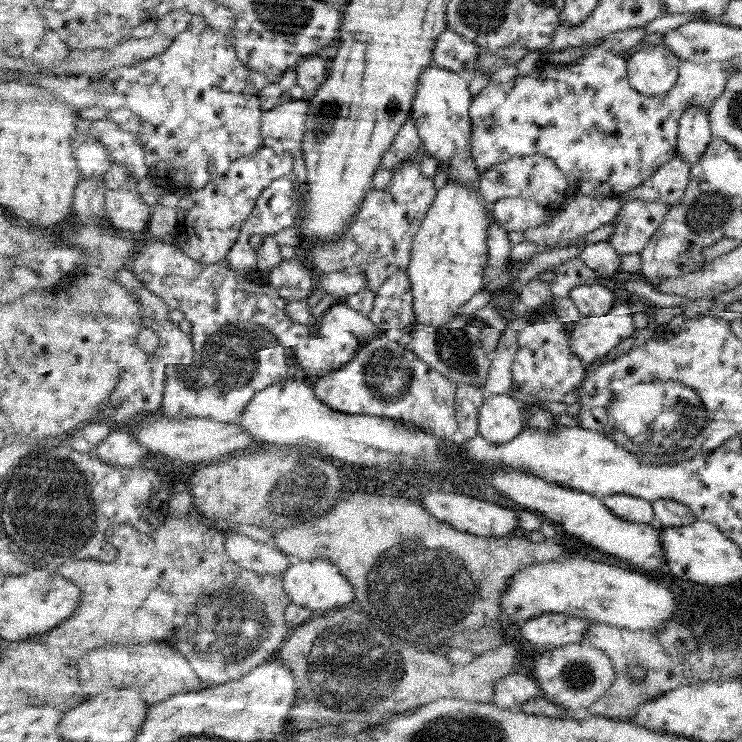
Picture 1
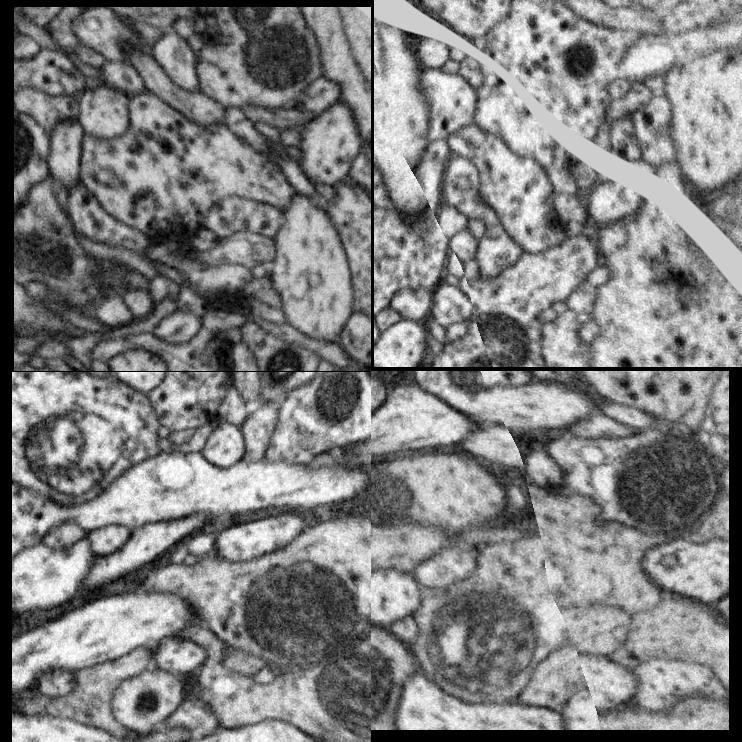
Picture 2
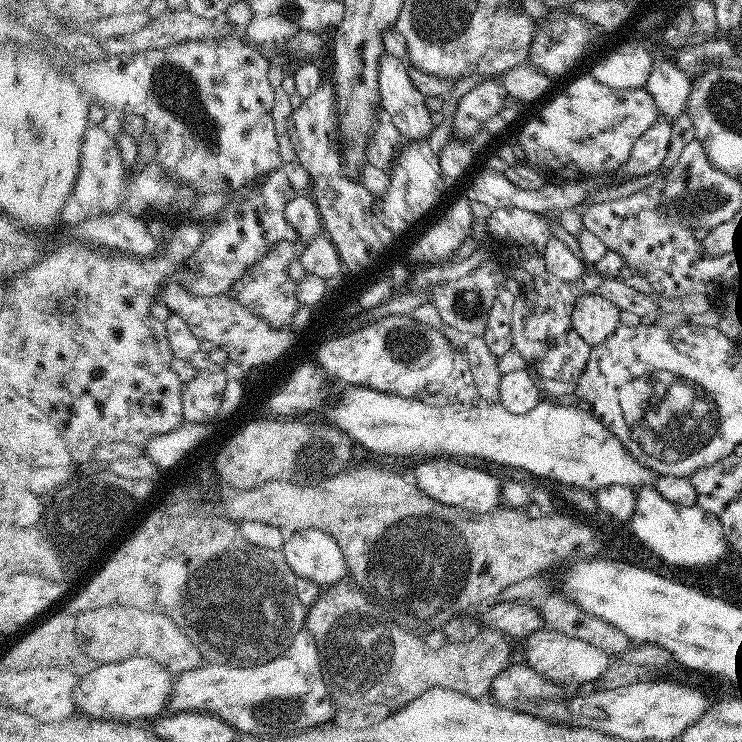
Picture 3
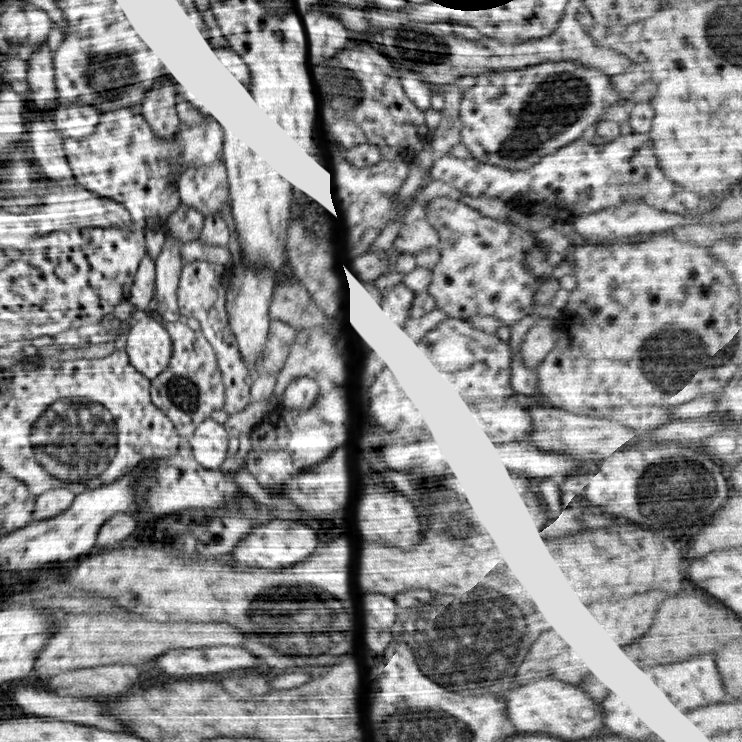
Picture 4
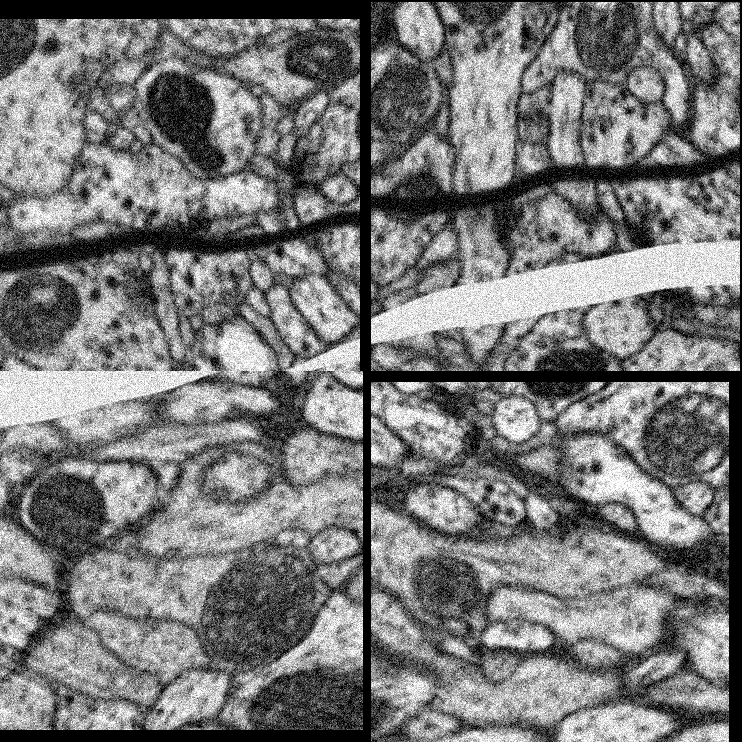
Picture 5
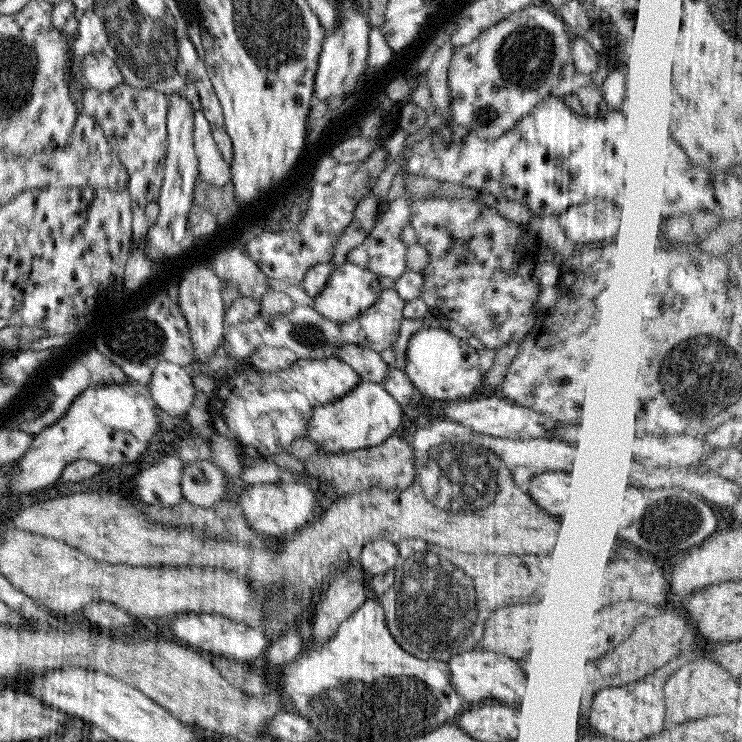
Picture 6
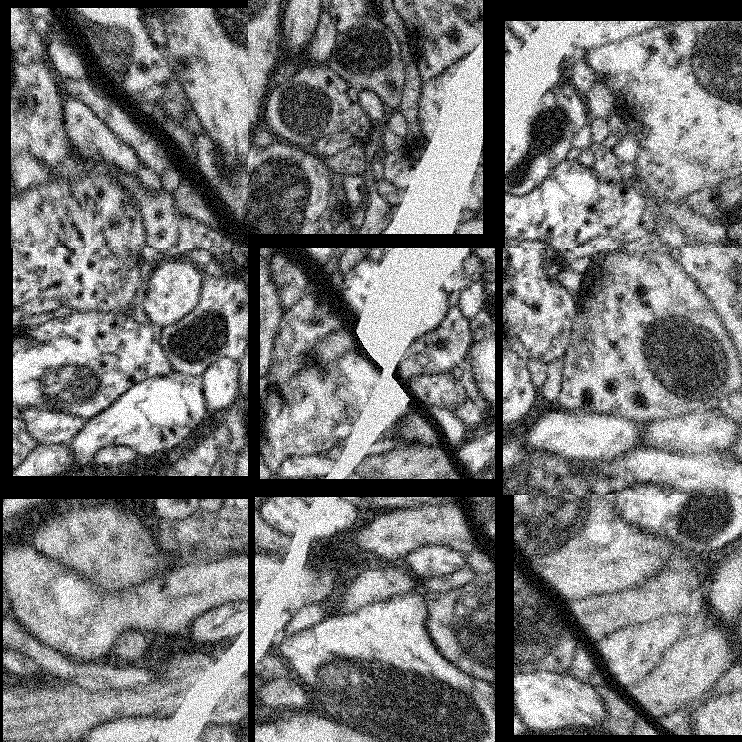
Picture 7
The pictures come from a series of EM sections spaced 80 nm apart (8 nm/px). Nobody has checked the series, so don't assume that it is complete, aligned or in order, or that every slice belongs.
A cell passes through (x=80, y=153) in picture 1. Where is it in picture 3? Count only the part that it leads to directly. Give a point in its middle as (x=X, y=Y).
(x=101, y=183)

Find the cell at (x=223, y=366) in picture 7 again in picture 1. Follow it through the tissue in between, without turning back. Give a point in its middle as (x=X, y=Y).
(x=499, y=420)

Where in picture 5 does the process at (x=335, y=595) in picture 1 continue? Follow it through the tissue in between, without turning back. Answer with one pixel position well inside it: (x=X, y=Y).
(x=332, y=546)

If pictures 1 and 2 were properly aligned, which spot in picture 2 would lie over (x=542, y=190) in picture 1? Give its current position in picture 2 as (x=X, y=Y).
(x=226, y=229)

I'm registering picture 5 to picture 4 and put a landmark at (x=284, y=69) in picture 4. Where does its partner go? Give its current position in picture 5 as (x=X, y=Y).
(x=479, y=80)

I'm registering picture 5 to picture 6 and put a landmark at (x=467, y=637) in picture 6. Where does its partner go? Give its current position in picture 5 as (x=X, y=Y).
(x=223, y=649)

